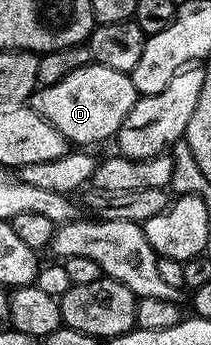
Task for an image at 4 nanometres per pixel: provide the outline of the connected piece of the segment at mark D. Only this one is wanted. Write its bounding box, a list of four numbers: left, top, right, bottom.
[29,61,140,145]

